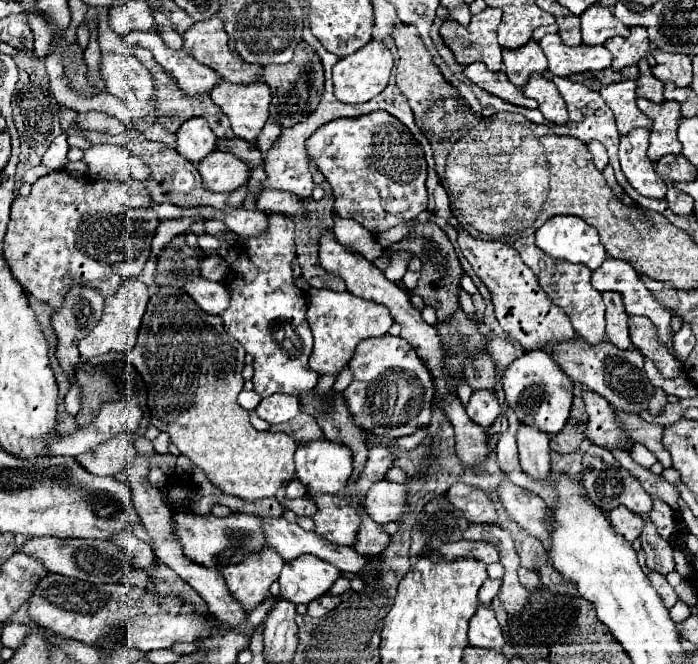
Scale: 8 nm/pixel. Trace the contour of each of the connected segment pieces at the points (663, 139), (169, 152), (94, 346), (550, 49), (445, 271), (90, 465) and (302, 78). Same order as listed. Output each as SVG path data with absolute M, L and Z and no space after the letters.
M638 98L638 108L644 114L648 114L654 122L650 134L648 158L652 162L658 162L666 154L678 154L682 150L676 138L676 128L680 122L680 104L668 100L662 104L654 104L648 98Z
M128 134L126 150L132 152L134 156L142 156L146 160L146 164L152 168L152 178L146 184L148 184L148 190L150 190L154 202L174 204L174 206L212 206L212 208L222 208L226 204L228 194L216 194L216 192L204 190L202 178L200 178L198 170L192 166L192 162L182 158L172 148L166 148L160 142L148 142L140 134Z
M126 280L118 294L112 298L106 298L104 302L104 314L102 320L96 324L96 328L78 342L78 350L80 356L84 358L92 358L92 356L100 356L100 354L108 354L108 352L122 352L122 354L130 354L130 350L136 344L136 336L138 336L138 328L142 322L142 314L146 310L150 298L150 290L140 282L140 280Z
M546 34L540 42L548 58L548 70L556 76L570 76L586 70L602 70L612 62L612 54L604 46L586 46L576 48L566 46L558 34Z
M424 222L424 224L418 224L408 238L390 246L386 252L392 252L392 250L408 250L422 260L424 268L420 272L420 280L418 280L418 286L414 288L414 294L420 296L426 306L432 306L436 310L440 324L448 322L452 318L452 314L460 308L460 290L462 290L462 286L460 286L462 266L458 262L458 256L454 252L454 246L450 244L448 236L434 222Z
M120 434L112 438L112 442L104 442L88 454L80 454L80 458L76 460L94 476L116 476L120 470L126 468L128 460L134 454L134 436Z
M300 42L294 50L294 58L288 64L268 64L264 66L262 80L272 90L272 102L270 102L270 120L278 124L280 128L290 128L298 124L302 118L312 114L322 98L322 86L324 86L324 70L320 64L318 54L312 46L306 42Z

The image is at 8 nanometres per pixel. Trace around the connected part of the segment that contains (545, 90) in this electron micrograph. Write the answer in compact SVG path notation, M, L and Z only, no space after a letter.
M534 72L522 90L528 98L538 100L538 104L540 104L538 108L544 114L546 120L550 120L554 124L566 124L568 122L566 102L560 96L560 92L558 92L558 88L552 80L548 80L546 76Z

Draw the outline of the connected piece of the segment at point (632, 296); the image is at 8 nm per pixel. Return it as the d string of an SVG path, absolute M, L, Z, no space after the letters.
M608 258L608 262L604 262L604 266L596 272L592 272L592 286L598 290L598 292L618 292L624 300L624 310L628 316L646 316L650 318L656 328L658 328L658 336L660 336L660 342L666 342L668 350L674 352L672 348L672 334L670 334L670 318L668 318L668 310L652 296L652 292L644 286L644 282L640 280L640 276L636 274L636 270L628 264L628 262L622 262L622 260L616 260L616 258Z

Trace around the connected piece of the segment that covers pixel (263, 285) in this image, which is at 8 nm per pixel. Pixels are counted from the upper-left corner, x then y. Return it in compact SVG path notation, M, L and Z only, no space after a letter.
M270 214L270 228L262 236L248 238L248 246L240 246L238 260L230 266L226 286L232 290L230 308L220 314L224 328L232 334L248 354L254 356L254 392L262 398L272 394L296 396L300 408L308 414L328 412L332 392L314 392L320 374L310 370L308 356L312 352L312 332L306 320L306 298L294 284L292 260L296 256L294 222L284 214Z

